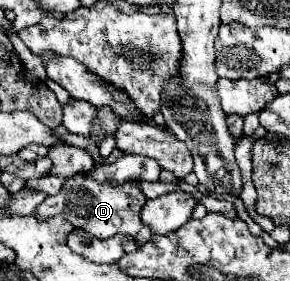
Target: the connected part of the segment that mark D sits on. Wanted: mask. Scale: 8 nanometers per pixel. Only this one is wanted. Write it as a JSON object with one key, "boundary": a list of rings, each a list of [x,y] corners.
{"boundary":[[[77,174],[75,180],[67,180],[67,184],[59,194],[43,200],[41,206],[37,206],[35,216],[37,218],[63,216],[73,226],[81,226],[83,230],[87,230],[91,236],[97,238],[109,238],[119,232],[127,236],[135,236],[143,226],[139,218],[139,210],[143,208],[143,202],[145,196],[135,182],[127,182],[123,186],[107,186],[107,184],[95,184],[93,178],[85,178]]]}

